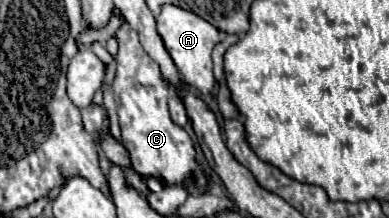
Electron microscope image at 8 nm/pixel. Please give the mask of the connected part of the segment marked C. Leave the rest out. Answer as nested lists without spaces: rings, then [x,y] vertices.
[[[123,21],[115,31],[115,39],[119,43],[119,51],[115,55],[117,73],[113,81],[113,93],[117,103],[121,139],[131,153],[135,169],[145,177],[163,177],[167,185],[175,185],[193,173],[197,187],[205,187],[207,179],[203,177],[201,165],[195,161],[195,147],[191,137],[169,117],[169,85],[163,81],[159,65],[145,53],[139,43],[139,35],[129,27],[127,21]]]

